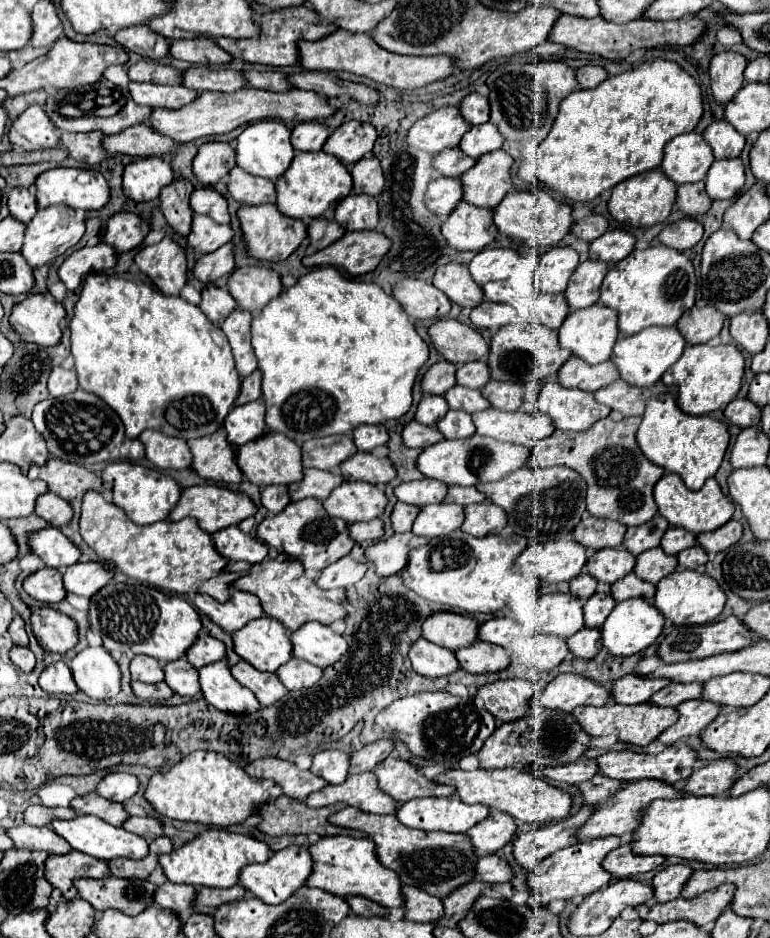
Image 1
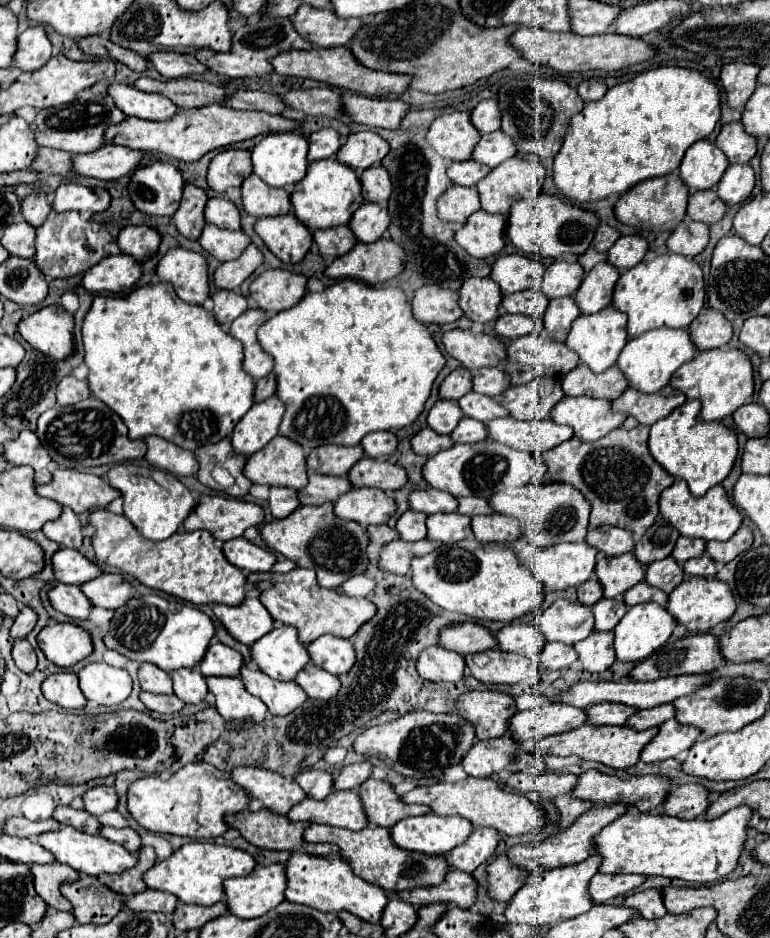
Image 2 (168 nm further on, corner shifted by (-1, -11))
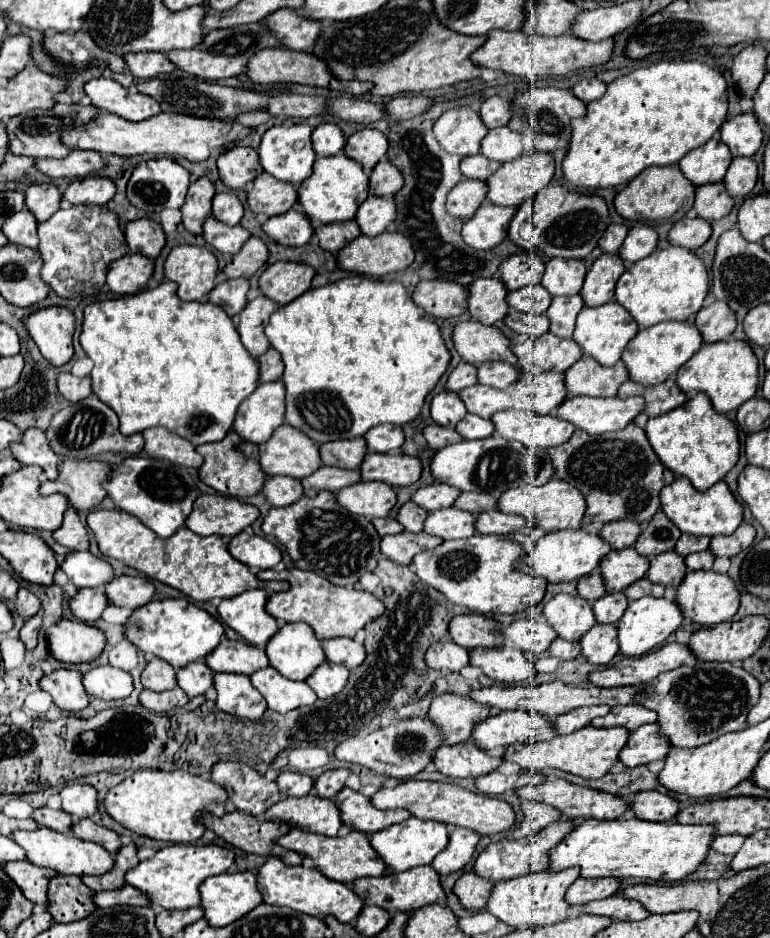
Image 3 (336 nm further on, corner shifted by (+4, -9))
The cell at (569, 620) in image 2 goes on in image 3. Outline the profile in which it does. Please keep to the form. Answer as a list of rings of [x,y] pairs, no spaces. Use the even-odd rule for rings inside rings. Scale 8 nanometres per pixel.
[[[571,594],[553,596],[543,608],[543,616],[565,640],[579,640],[595,624],[591,602]]]

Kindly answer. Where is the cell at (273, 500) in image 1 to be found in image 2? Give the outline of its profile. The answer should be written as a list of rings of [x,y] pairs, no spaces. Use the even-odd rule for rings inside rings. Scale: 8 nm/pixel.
[[[274,486],[274,488],[270,488],[270,498],[268,498],[268,502],[270,502],[272,516],[274,516],[274,518],[284,518],[284,516],[292,514],[292,512],[300,506],[298,490]]]

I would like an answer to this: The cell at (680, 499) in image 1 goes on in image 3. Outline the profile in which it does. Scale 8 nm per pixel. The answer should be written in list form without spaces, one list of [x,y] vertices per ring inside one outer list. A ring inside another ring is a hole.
[[[679,476],[661,490],[661,510],[683,534],[695,534],[695,536],[717,536],[717,534],[729,536],[743,520],[743,508],[733,498],[723,480],[705,492],[697,492],[687,478]]]

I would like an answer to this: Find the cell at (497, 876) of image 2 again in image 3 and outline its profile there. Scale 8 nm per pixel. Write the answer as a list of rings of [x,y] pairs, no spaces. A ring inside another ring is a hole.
[[[473,870],[465,872],[455,882],[455,894],[459,896],[459,902],[469,910],[483,910],[491,890],[493,880],[481,880],[481,876],[473,876]]]

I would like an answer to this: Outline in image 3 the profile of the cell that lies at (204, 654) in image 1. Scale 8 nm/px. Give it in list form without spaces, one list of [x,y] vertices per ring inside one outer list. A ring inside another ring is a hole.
[[[221,638],[217,648],[203,658],[203,662],[213,672],[231,672],[231,674],[251,674],[255,670],[267,668],[269,660],[263,648],[247,646],[243,640]]]

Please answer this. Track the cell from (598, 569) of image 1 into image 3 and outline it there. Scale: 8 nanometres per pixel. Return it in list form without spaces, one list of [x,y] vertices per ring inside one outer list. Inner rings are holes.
[[[635,548],[611,550],[599,564],[607,594],[623,592],[627,586],[643,578],[649,570],[649,558],[637,554]]]

